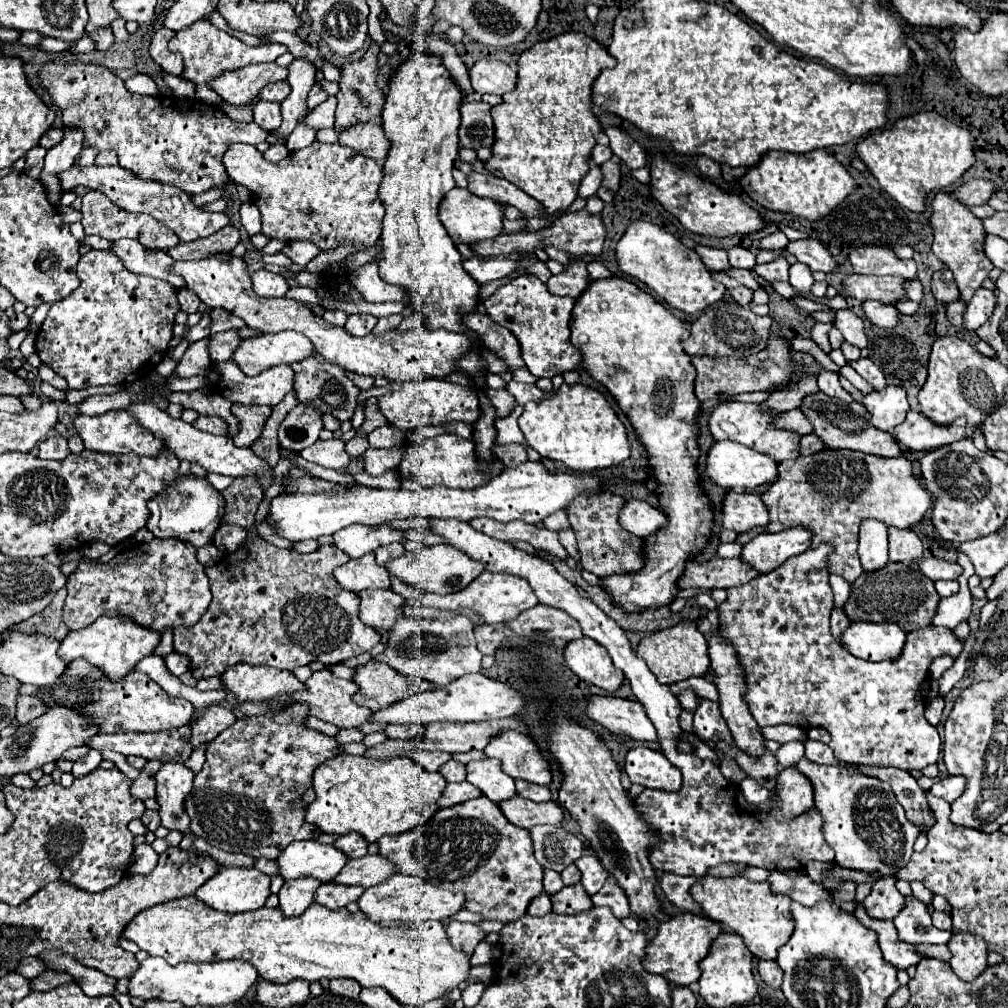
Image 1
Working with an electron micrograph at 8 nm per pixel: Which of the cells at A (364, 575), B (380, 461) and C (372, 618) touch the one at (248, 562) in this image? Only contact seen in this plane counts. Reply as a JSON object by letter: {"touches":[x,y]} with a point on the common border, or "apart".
{"A":{"touches":[337,581]},"B":"apart","C":{"touches":[359,616]}}

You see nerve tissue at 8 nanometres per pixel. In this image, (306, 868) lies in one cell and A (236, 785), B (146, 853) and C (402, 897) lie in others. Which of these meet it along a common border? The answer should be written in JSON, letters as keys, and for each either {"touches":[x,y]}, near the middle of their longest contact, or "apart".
{"A":{"touches":[291,842]},"B":"apart","C":"apart"}

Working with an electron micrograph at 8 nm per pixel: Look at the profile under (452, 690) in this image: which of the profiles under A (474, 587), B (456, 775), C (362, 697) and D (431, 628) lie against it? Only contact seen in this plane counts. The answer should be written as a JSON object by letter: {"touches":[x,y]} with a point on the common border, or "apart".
{"A":"apart","B":"apart","C":{"touches":[401,699]},"D":{"touches":[456,678]}}

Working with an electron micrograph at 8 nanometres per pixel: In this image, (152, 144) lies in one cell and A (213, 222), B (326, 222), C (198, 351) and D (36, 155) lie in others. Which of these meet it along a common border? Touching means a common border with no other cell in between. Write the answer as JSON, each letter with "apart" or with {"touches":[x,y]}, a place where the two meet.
{"A":{"touches":[154,179]},"B":{"touches":[227,150]},"C":"apart","D":"apart"}

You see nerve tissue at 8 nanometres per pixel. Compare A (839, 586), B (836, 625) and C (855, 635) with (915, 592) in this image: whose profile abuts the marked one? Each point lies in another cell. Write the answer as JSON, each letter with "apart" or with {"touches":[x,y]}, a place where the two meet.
{"A":{"touches":[848,597]},"B":{"touches":[846,615]},"C":{"touches":[881,621]}}

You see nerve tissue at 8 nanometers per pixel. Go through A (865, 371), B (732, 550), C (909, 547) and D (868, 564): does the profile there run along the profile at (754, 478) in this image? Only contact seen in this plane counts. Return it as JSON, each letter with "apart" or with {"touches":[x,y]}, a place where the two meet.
{"A":"apart","B":"apart","C":"apart","D":"apart"}

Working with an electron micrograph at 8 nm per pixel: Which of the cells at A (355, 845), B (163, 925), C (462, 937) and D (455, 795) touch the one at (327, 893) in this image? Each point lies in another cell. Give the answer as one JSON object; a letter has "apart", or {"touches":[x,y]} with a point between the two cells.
{"A":"apart","B":{"touches":[328,907]},"C":"apart","D":"apart"}

